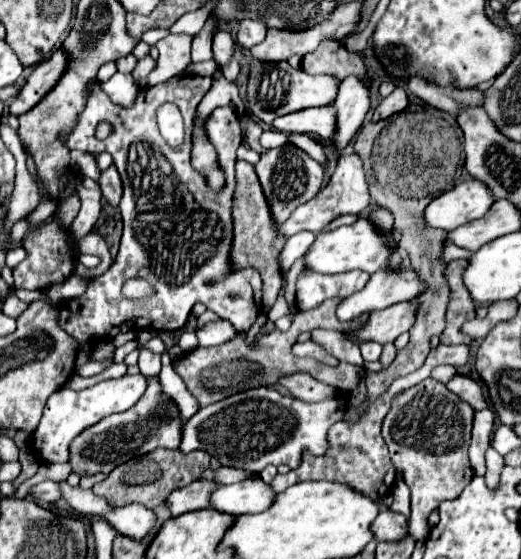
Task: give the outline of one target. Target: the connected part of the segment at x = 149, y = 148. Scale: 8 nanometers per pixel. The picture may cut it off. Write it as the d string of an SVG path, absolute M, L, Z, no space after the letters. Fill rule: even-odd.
M183 77L183 79L169 79L165 83L159 83L155 87L139 91L139 97L135 101L135 107L123 109L113 107L109 97L101 91L99 83L89 87L87 95L87 107L79 117L77 127L65 135L65 143L69 149L87 151L91 155L97 155L101 151L109 151L115 159L115 167L123 181L123 197L119 203L121 215L123 215L123 237L121 247L117 253L115 263L111 269L101 275L93 277L87 285L87 291L81 297L73 297L59 305L59 317L57 323L63 331L67 331L73 339L79 341L81 349L91 349L97 341L109 341L119 333L109 333L115 327L121 329L141 329L141 327L153 327L163 331L177 331L185 325L191 309L195 303L205 303L207 309L215 311L219 317L229 319L237 331L249 331L253 321L257 319L261 311L261 287L263 281L257 271L245 269L239 273L229 271L229 249L233 239L233 221L231 221L231 205L233 205L233 189L235 189L235 151L243 141L239 119L233 109L221 107L219 111L213 111L205 119L205 131L207 137L213 137L213 147L217 151L219 167L225 173L225 187L221 191L213 191L213 203L203 203L205 197L211 193L205 177L191 167L191 137L193 137L193 123L197 115L197 105L205 97L205 93L211 89L211 77ZM163 103L175 103L185 119L185 145L181 151L173 151L161 137L157 127L157 107ZM99 123L111 125L111 135L103 141L97 141L95 129ZM131 277L143 277L145 281L151 281L155 285L155 295L147 297L143 301L127 301L121 293L123 281Z

